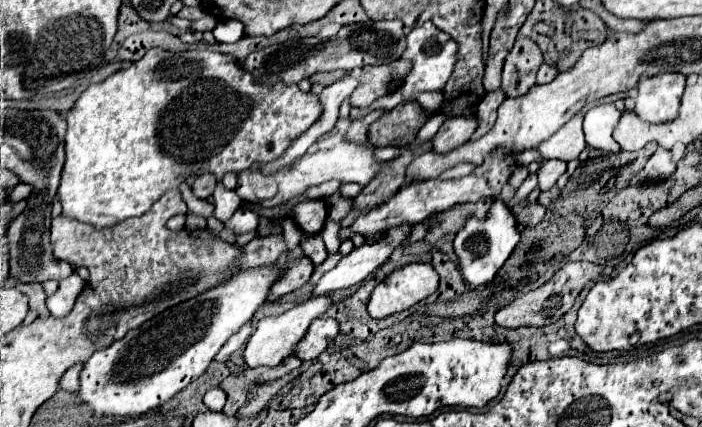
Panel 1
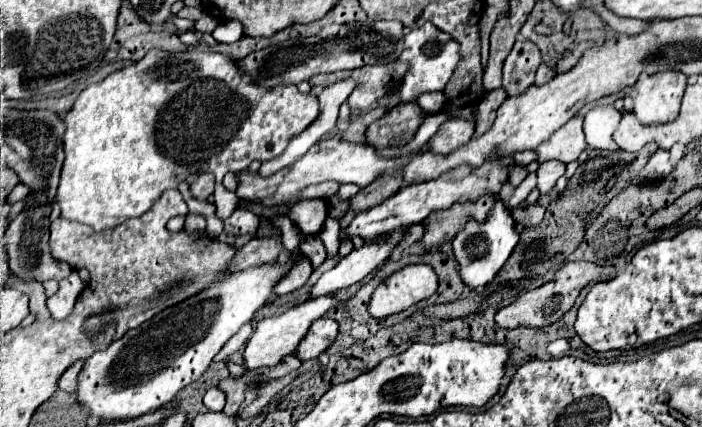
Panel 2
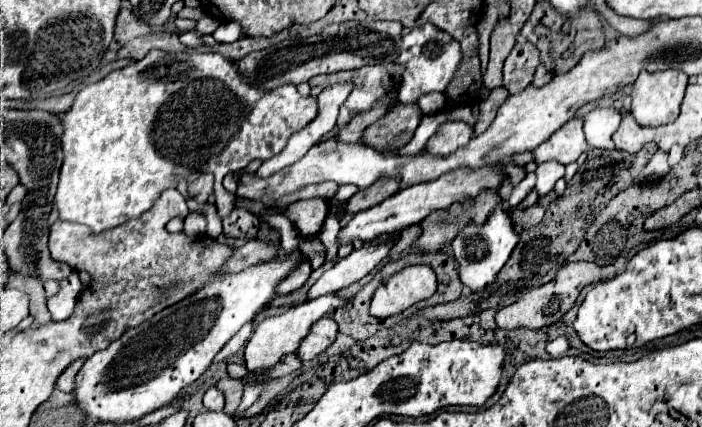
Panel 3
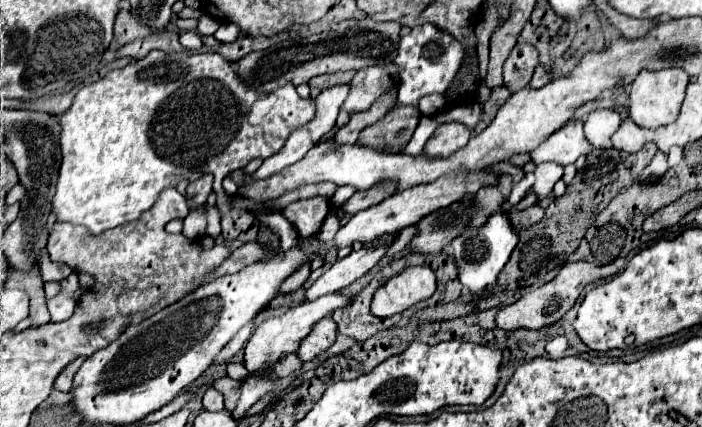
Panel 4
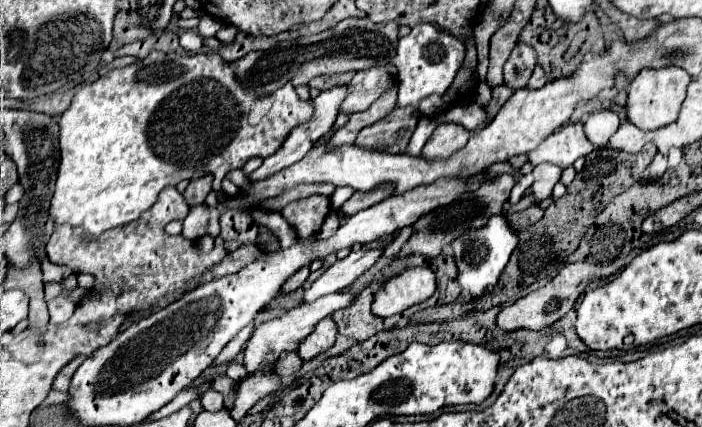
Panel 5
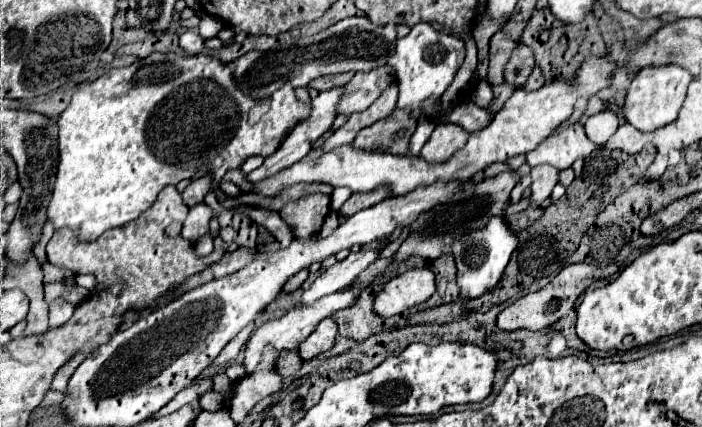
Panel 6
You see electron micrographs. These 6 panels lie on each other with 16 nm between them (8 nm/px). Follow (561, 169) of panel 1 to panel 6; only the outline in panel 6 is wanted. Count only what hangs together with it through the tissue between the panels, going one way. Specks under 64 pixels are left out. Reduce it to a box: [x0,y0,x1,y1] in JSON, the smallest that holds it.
[530,166,558,208]

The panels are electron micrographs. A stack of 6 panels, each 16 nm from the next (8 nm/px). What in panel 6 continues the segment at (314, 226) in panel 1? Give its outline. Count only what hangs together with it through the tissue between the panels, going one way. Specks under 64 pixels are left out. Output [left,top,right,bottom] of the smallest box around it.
[280,194,328,238]

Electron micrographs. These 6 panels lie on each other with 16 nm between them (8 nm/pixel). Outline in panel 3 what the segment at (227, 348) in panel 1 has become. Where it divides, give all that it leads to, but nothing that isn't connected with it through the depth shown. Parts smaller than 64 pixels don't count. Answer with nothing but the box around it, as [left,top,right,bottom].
[214,324,254,362]

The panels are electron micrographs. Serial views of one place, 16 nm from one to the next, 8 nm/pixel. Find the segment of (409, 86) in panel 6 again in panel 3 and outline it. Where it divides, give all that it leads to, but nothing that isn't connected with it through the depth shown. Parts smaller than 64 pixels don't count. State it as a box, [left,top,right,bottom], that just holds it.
[394,22,462,104]

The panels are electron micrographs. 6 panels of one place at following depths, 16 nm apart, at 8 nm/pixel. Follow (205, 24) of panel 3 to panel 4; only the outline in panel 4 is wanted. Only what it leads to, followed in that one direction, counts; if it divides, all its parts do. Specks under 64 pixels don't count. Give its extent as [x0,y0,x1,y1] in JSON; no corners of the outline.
[198,16,220,36]

